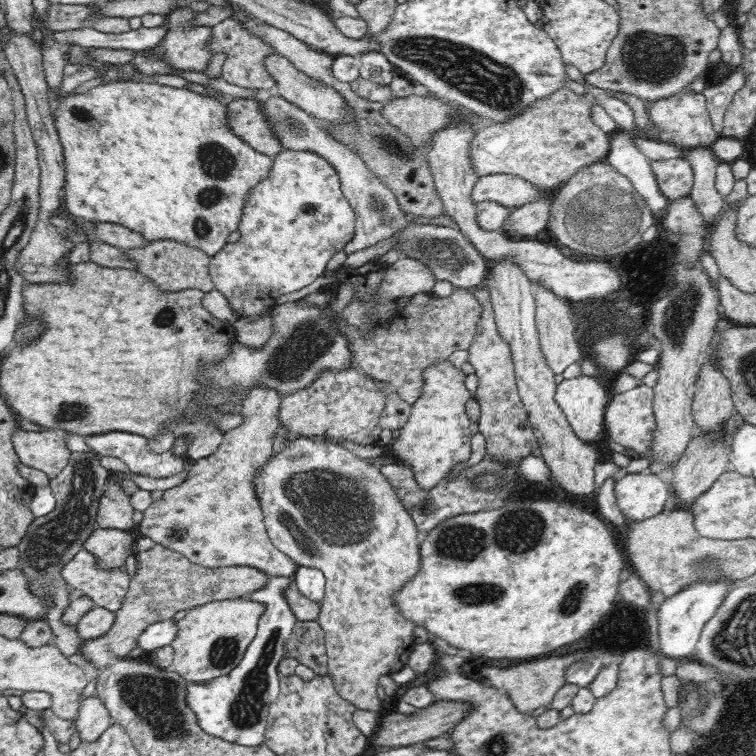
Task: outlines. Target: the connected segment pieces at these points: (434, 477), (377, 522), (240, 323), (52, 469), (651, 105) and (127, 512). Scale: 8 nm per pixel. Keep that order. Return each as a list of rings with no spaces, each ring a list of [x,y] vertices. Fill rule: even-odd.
[[[449,359],[426,365],[420,396],[411,404],[408,420],[392,441],[393,456],[412,465],[417,482],[424,489],[436,487],[458,464],[472,456],[472,430],[466,402],[472,398],[464,382],[467,375]]]
[[[296,434],[293,440],[283,444],[282,450],[268,457],[263,465],[257,468],[254,476],[254,490],[260,503],[264,524],[268,531],[268,536],[272,544],[280,549],[283,553],[292,557],[296,561],[297,566],[312,566],[320,568],[322,573],[326,575],[326,592],[322,598],[322,612],[320,612],[320,626],[324,629],[325,645],[327,648],[327,675],[331,678],[336,691],[345,699],[361,710],[381,713],[381,703],[378,699],[378,687],[380,686],[380,678],[394,674],[402,670],[408,664],[408,656],[414,650],[415,642],[412,639],[412,632],[415,624],[404,618],[394,605],[391,596],[404,586],[420,568],[420,540],[418,538],[419,529],[408,511],[404,508],[400,500],[399,494],[388,483],[388,478],[380,472],[372,462],[367,459],[356,456],[351,450],[346,449],[342,443],[334,441],[334,439],[322,439],[318,441],[315,437],[307,437]]]
[[[272,313],[262,316],[260,320],[240,317],[233,322],[234,340],[251,348],[262,348],[272,336]]]
[[[18,428],[11,434],[11,441],[19,461],[24,464],[24,466],[41,470],[46,474],[49,481],[52,481],[59,476],[58,474],[60,474],[62,470],[64,470],[71,457],[71,451],[66,447],[64,437],[65,431],[62,429],[36,431]]]
[[[690,84],[671,97],[644,101],[647,127],[641,130],[640,126],[635,124],[635,118],[634,125],[637,134],[645,138],[671,144],[686,153],[690,150],[696,150],[696,148],[710,148],[711,144],[714,144],[720,137],[711,123],[705,96],[702,92],[694,91]]]
[[[112,482],[105,490],[97,512],[97,528],[130,530],[135,523],[130,497]]]

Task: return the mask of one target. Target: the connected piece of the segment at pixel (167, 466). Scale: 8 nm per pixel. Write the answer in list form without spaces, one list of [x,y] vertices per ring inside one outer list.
[[[123,430],[91,434],[84,437],[93,451],[101,456],[120,458],[131,472],[153,478],[168,478],[173,474],[185,475],[191,461],[176,458],[170,450],[164,454],[154,454],[147,449],[146,438]]]

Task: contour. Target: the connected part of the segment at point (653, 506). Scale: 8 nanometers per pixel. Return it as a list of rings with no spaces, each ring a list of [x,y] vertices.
[[[627,473],[615,482],[615,495],[622,514],[633,522],[642,522],[664,511],[671,490],[657,475]]]

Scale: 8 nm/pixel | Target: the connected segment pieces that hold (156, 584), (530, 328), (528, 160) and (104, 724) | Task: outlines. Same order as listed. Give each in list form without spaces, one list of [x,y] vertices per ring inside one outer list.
[[[156,544],[137,556],[136,573],[131,580],[124,604],[114,613],[112,626],[100,636],[85,639],[79,644],[79,653],[90,666],[103,668],[112,658],[125,658],[136,648],[136,637],[154,622],[170,619],[178,610],[188,610],[213,600],[246,596],[261,589],[269,579],[268,573],[250,565],[204,567],[165,546]]]
[[[502,260],[489,264],[487,282],[480,285],[490,287],[495,321],[500,335],[509,343],[514,357],[517,389],[529,426],[536,435],[537,446],[546,466],[554,478],[555,486],[564,489],[569,496],[580,502],[588,502],[597,496],[595,466],[602,460],[602,455],[594,444],[582,441],[568,424],[560,403],[556,401],[556,375],[550,370],[540,349],[539,332],[536,326],[536,301],[534,288],[518,267],[511,260]]]
[[[568,87],[555,90],[546,97],[539,98],[522,112],[503,121],[490,122],[478,128],[468,145],[468,156],[477,178],[490,174],[513,174],[535,184],[541,190],[556,190],[583,166],[604,159],[609,154],[610,136],[596,126],[591,118],[590,105],[593,100],[587,95],[574,94]]]
[[[90,697],[81,702],[74,724],[81,741],[96,742],[115,723],[102,701]]]

